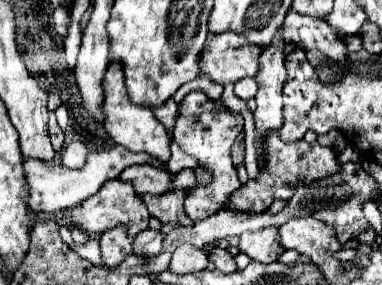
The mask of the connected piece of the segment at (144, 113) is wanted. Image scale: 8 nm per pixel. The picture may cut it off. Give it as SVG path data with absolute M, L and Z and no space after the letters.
M110 65L108 71L106 71L102 109L106 113L106 121L104 121L106 127L104 129L116 145L122 145L124 149L128 149L132 153L148 153L150 157L158 159L160 163L168 163L168 159L170 159L170 139L168 139L166 127L154 117L154 113L150 109L134 105L130 101L126 87L124 87L124 73L122 73L120 65Z

